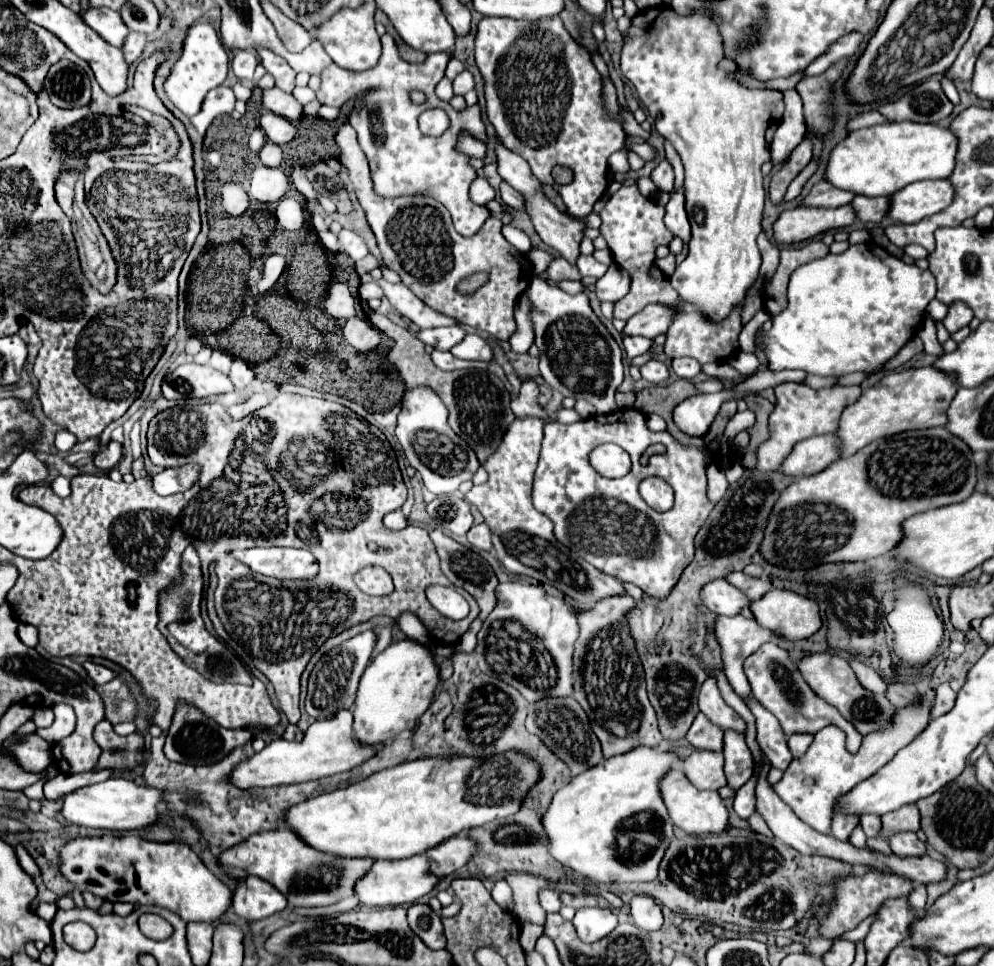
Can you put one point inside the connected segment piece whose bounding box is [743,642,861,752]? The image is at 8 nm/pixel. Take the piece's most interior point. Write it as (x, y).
(775, 681)

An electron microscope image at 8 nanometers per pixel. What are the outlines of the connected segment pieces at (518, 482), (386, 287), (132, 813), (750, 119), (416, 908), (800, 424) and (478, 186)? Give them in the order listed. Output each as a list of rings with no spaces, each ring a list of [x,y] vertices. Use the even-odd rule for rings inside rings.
[[[517,418],[509,426],[497,452],[483,464],[483,468],[489,472],[489,480],[481,486],[473,486],[465,494],[465,500],[481,512],[485,524],[493,532],[493,548],[497,560],[507,572],[547,582],[583,608],[591,608],[603,598],[625,594],[625,588],[617,578],[601,574],[597,568],[589,566],[589,562],[585,562],[581,556],[573,554],[573,550],[561,546],[561,542],[557,542],[557,538],[553,536],[551,520],[533,508],[531,488],[541,440],[543,422],[539,418]]]
[[[379,280],[385,296],[389,298],[391,306],[407,316],[411,322],[415,322],[419,328],[437,328],[437,326],[457,326],[459,320],[449,318],[445,314],[435,312],[429,308],[423,300],[419,300],[405,284],[389,284],[385,280]]]
[[[109,778],[101,784],[85,786],[63,800],[63,816],[65,820],[87,826],[87,828],[103,828],[103,830],[137,830],[151,826],[159,820],[159,804],[165,802],[165,792],[159,788],[149,788],[143,784],[135,784],[127,778]]]
[[[659,6],[659,8],[651,8],[651,10],[645,10],[645,12],[639,12],[631,20],[629,36],[627,36],[623,52],[621,52],[621,70],[623,70],[625,78],[629,78],[633,82],[633,86],[637,88],[637,94],[639,94],[643,106],[649,110],[657,132],[675,146],[675,150],[681,156],[683,166],[685,166],[685,194],[687,194],[687,214],[689,214],[689,222],[691,222],[691,240],[689,240],[687,258],[677,266],[675,274],[669,280],[673,282],[673,288],[679,292],[679,296],[685,302],[689,302],[693,308],[697,308],[711,322],[721,322],[723,318],[727,318],[731,314],[733,308],[737,308],[745,300],[745,296],[747,296],[745,292],[755,284],[755,280],[759,276],[761,254],[759,254],[759,248],[757,248],[755,240],[757,240],[757,236],[761,232],[761,212],[763,212],[763,202],[765,202],[761,164],[769,160],[769,144],[771,144],[771,138],[773,138],[773,134],[777,130],[777,124],[779,124],[781,116],[783,116],[785,104],[783,104],[783,94],[781,92],[743,88],[735,80],[729,80],[727,72],[717,68],[719,60],[723,58],[723,50],[721,50],[721,36],[717,34],[717,26],[713,26],[715,34],[711,34],[711,26],[713,26],[713,22],[709,20],[707,14],[679,16],[679,14],[673,14],[671,6]]]
[[[413,904],[407,910],[411,930],[431,948],[441,950],[445,946],[445,934],[441,924],[441,914],[431,910],[429,904]]]
[[[785,382],[785,384],[775,386],[775,396],[777,396],[777,404],[769,416],[771,438],[759,446],[755,470],[777,470],[777,466],[781,466],[781,462],[785,460],[785,454],[789,454],[797,442],[811,438],[811,436],[835,432],[839,426],[841,412],[849,404],[857,402],[857,398],[861,396],[861,388],[859,386],[847,386],[847,388],[831,386],[831,388],[811,390],[809,386],[803,386],[797,382]]]
[[[477,178],[471,184],[471,200],[473,202],[489,202],[495,198],[495,190],[489,186],[485,178]]]

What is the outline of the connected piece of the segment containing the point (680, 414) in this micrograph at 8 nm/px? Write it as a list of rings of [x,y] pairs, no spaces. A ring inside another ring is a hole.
[[[717,392],[717,394],[697,394],[691,396],[687,400],[683,400],[675,410],[673,410],[673,420],[679,426],[681,432],[685,432],[687,436],[705,436],[707,430],[711,428],[721,404],[733,400],[741,400],[745,398],[745,392]]]

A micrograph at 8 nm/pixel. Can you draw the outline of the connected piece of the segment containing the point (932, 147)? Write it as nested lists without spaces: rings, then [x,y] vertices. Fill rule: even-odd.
[[[885,122],[861,128],[835,146],[825,180],[863,196],[891,196],[911,182],[949,178],[955,168],[957,136],[943,126],[919,122]]]

